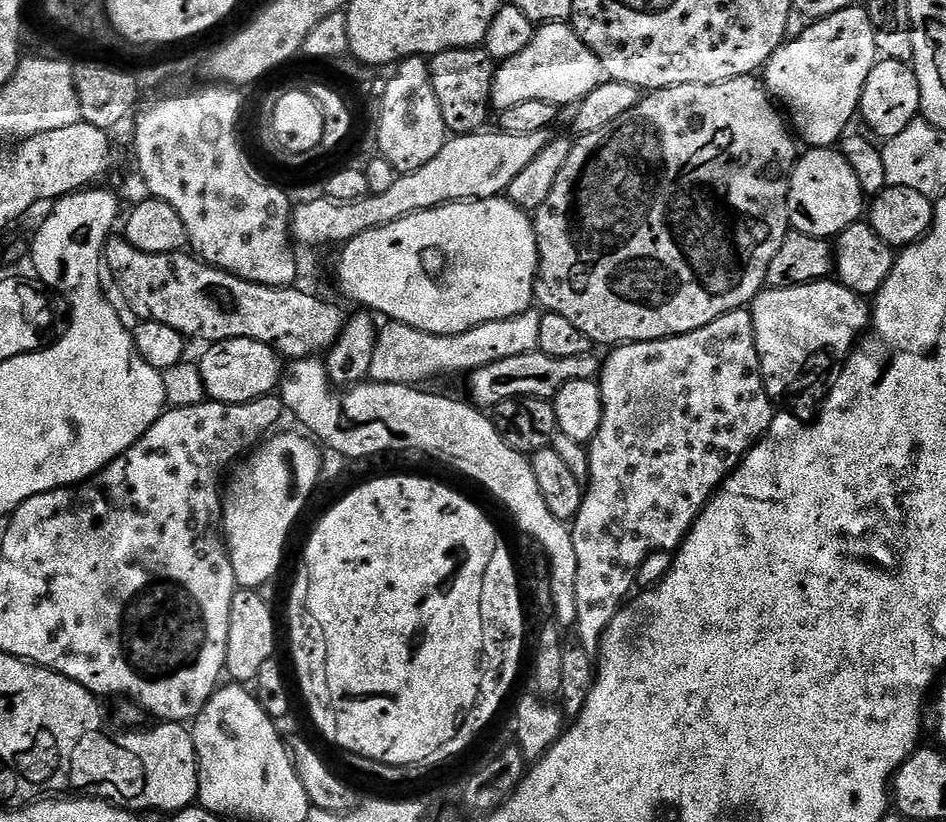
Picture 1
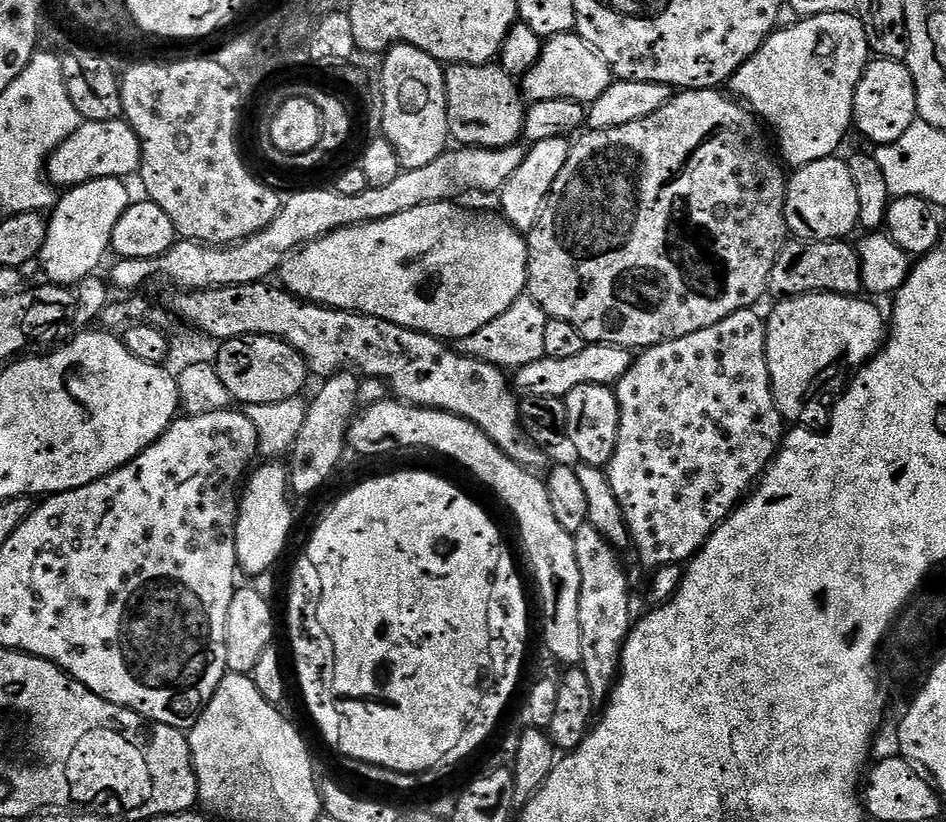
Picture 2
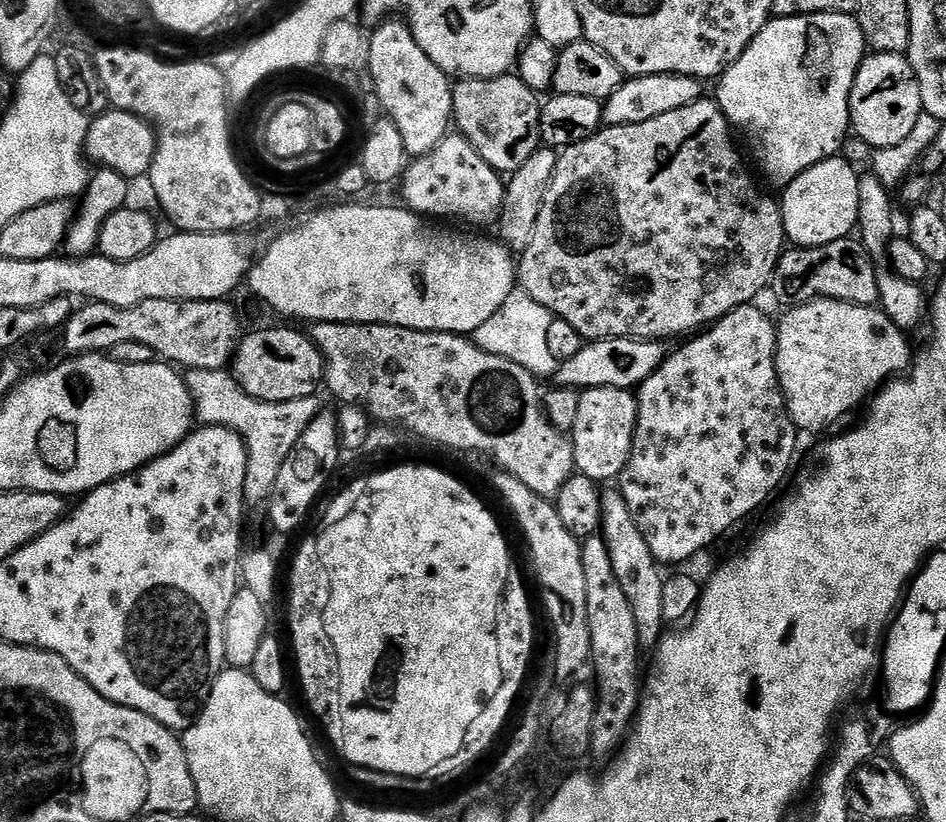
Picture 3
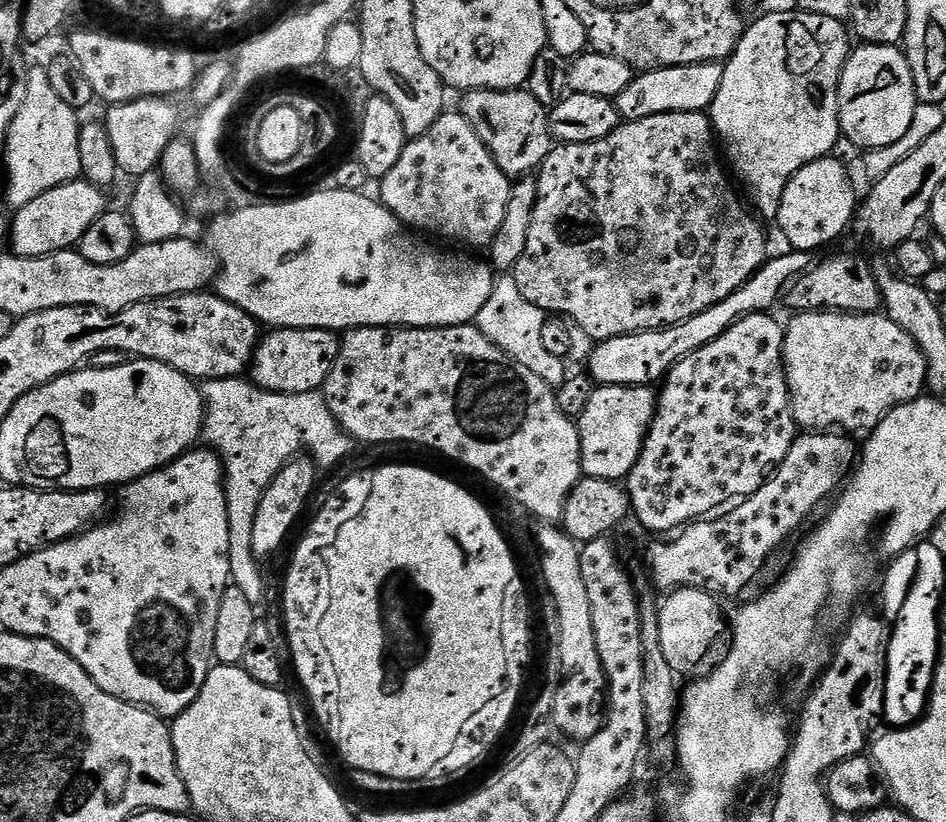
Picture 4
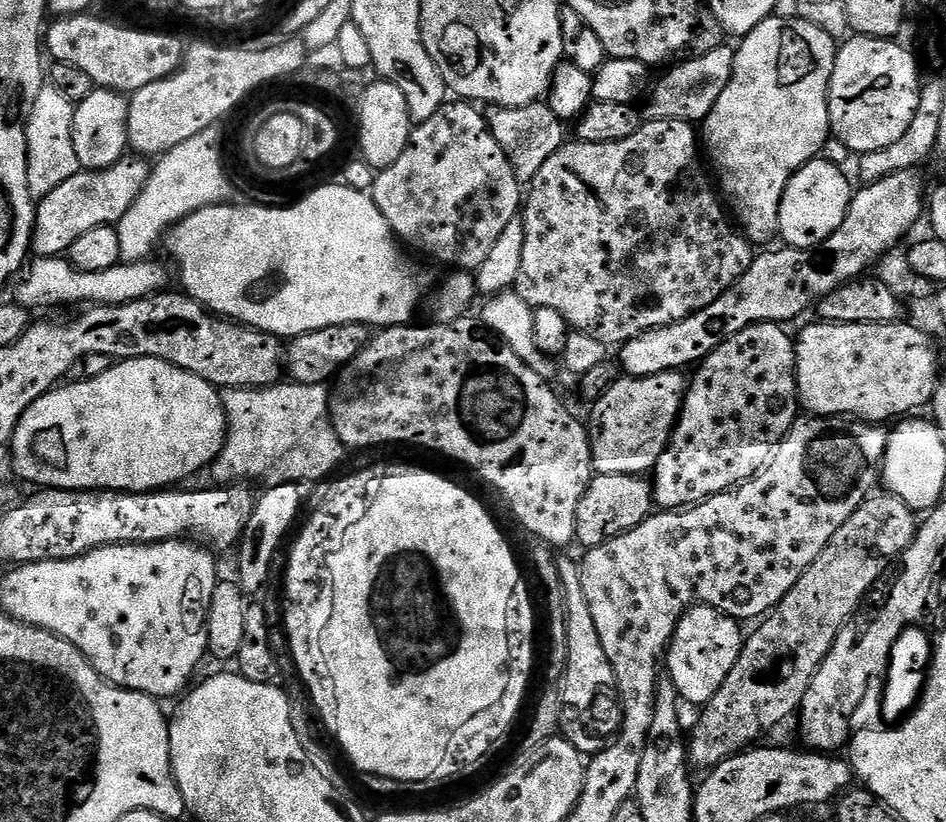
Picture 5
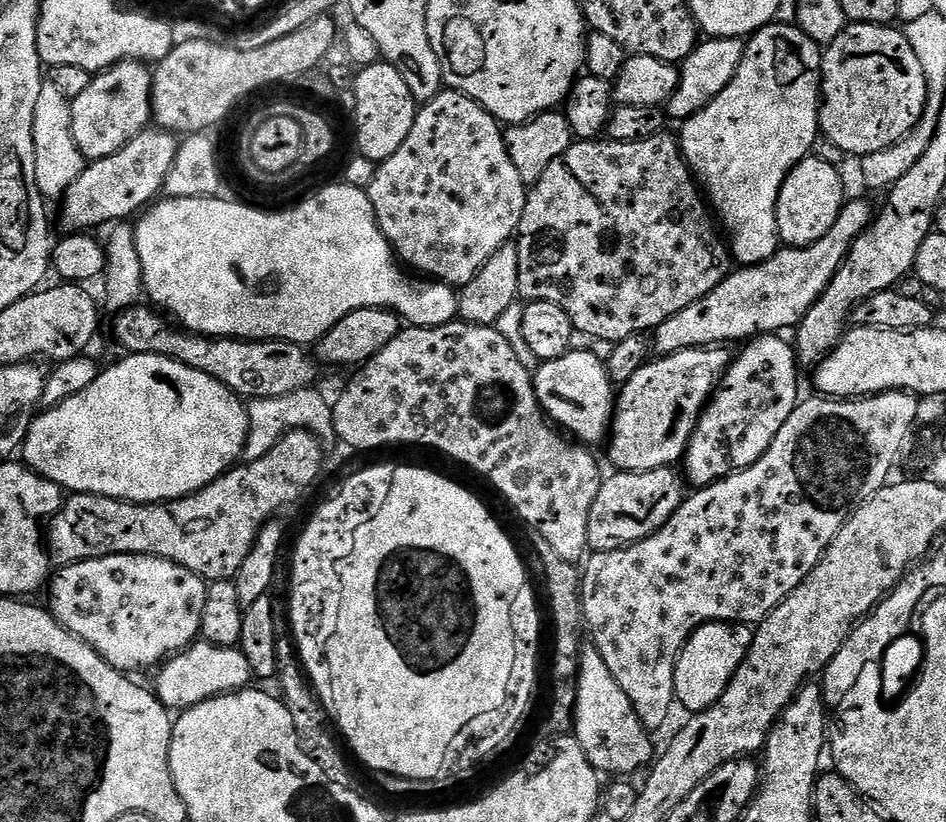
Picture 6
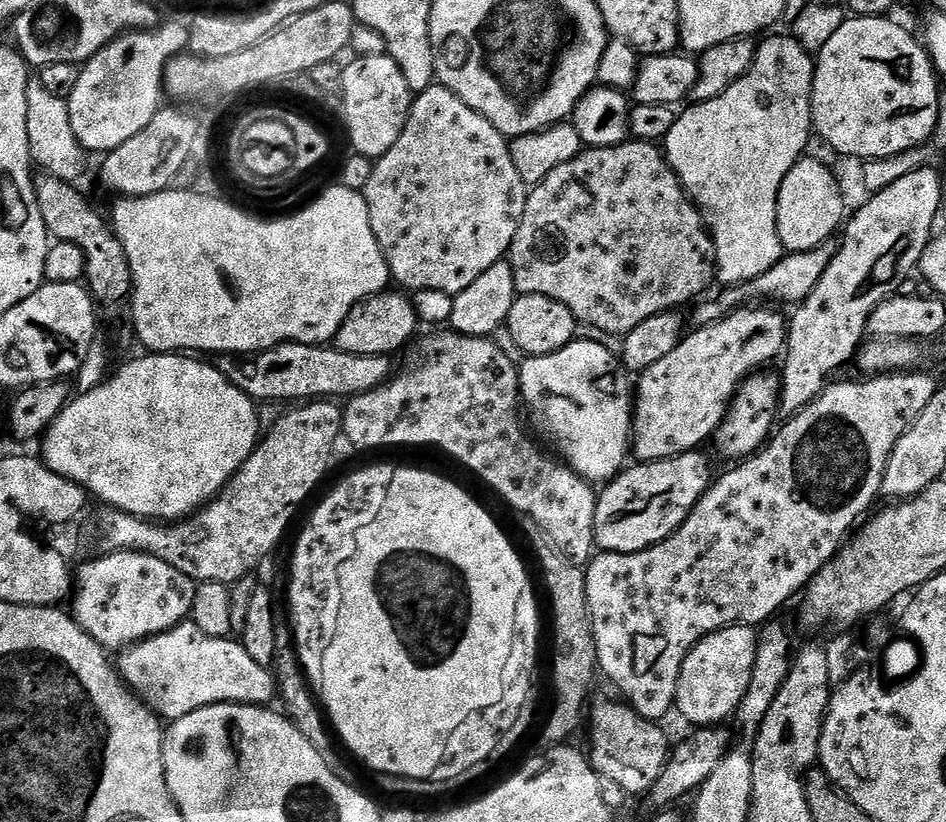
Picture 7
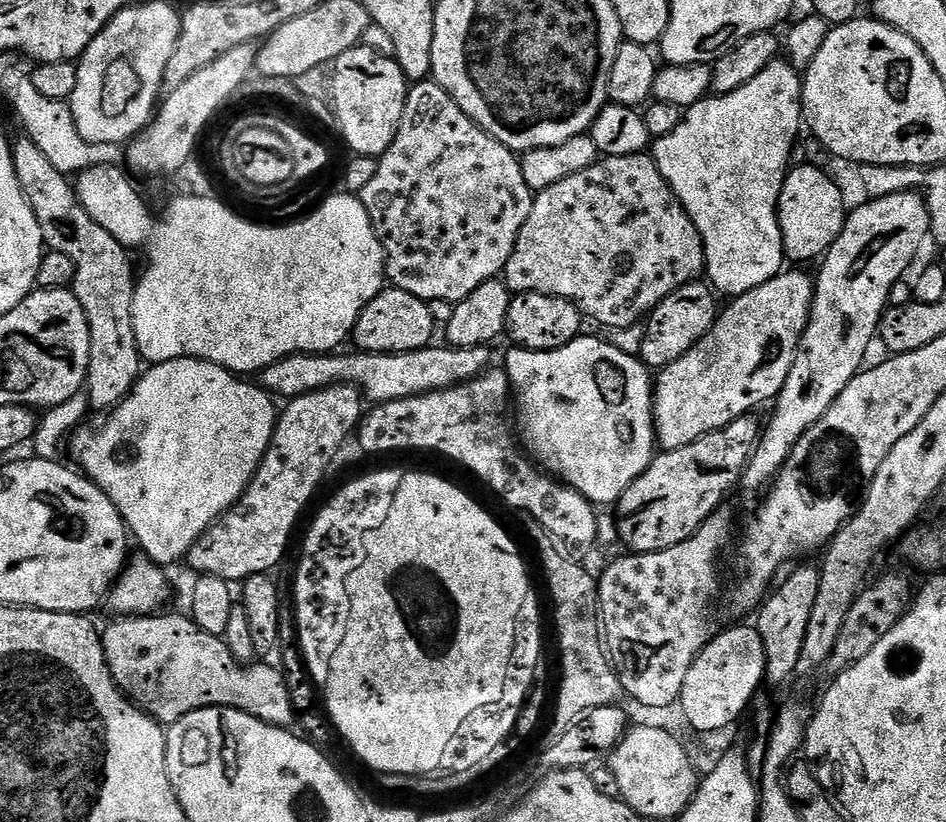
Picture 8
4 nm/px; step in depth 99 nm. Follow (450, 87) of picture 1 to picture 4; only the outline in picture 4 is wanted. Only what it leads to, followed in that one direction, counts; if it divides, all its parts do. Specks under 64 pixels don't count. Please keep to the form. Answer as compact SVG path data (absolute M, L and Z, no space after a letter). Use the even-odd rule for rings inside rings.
M473 88L463 93L464 101L458 104L459 111L464 113L466 122L474 126L474 134L482 138L486 150L498 162L498 166L509 178L523 178L529 174L535 173L540 165L544 163L546 157L554 151L554 141L552 131L548 125L549 109L534 98L534 94L527 90L511 88L510 90L490 90L489 88Z

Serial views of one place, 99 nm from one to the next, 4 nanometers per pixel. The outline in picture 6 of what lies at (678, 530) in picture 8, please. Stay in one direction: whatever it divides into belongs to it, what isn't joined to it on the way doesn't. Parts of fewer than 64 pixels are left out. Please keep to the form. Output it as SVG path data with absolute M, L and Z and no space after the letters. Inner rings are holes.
M675 467L645 472L617 471L601 483L598 498L590 506L590 526L586 526L588 547L592 552L613 552L636 544L656 531L672 517L686 498L686 480Z

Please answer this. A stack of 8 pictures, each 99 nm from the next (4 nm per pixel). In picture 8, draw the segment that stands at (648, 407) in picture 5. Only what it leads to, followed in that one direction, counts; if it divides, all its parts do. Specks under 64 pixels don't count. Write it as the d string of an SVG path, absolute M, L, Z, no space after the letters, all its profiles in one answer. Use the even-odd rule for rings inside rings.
M781 271L770 282L735 297L728 309L717 315L712 329L678 362L659 369L652 393L652 417L656 423L656 442L663 451L678 450L690 446L698 438L730 422L757 411L759 404L775 401L776 395L786 386L786 374L794 366L796 351L802 334L808 325L812 299L816 286L811 275L804 272Z

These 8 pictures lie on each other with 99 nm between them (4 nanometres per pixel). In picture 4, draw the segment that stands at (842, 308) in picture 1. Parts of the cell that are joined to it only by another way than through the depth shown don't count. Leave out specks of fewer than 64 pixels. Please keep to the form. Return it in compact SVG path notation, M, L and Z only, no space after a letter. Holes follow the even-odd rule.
M801 312L784 328L784 373L792 399L792 413L797 425L808 432L827 432L841 424L849 433L871 433L888 412L899 404L909 404L925 391L928 367L922 350L886 314L857 314L855 312Z

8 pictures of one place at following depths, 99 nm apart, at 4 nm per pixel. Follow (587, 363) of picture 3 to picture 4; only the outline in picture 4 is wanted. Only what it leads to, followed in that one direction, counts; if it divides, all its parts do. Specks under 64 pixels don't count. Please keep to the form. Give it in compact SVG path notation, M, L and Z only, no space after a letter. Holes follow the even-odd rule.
M788 250L785 256L773 255L761 268L756 271L755 276L730 298L702 310L694 318L684 321L682 324L671 324L668 328L662 328L658 332L635 332L629 336L619 336L609 340L599 341L588 360L587 371L597 385L607 386L652 386L663 381L671 368L682 358L686 358L694 350L714 342L734 322L738 322L744 316L753 316L756 312L767 313L776 304L776 299L781 299L782 293L795 281L796 277L803 276L809 268L813 267L814 260L807 252Z

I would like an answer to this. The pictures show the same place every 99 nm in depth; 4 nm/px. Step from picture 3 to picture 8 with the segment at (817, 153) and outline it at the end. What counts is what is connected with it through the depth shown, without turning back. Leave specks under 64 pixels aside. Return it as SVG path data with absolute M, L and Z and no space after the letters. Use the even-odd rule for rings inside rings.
M777 58L770 62L770 66L766 66L766 70L762 70L762 74L750 78L750 82L746 82L746 86L738 86L738 90L734 90L730 94L722 94L721 96L712 94L703 100L699 100L694 107L687 109L681 115L678 126L674 126L674 130L670 130L670 134L655 137L654 143L651 145L652 161L658 166L662 178L666 178L670 190L676 195L678 202L684 207L686 214L694 222L694 226L702 238L706 280L721 297L735 298L746 294L750 290L773 280L775 276L780 275L785 267L786 257L784 255L784 243L782 242L782 230L780 229L780 195L782 194L784 180L788 177L790 171L791 148L798 142L799 136L796 135L799 134L800 128L802 132L800 95L803 93L804 85L801 73L793 68L787 59Z

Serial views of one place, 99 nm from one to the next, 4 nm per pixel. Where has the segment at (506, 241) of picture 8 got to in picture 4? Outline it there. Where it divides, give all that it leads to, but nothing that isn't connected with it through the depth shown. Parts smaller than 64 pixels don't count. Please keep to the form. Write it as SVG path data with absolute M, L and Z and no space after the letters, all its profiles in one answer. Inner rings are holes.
M446 110L426 134L409 139L402 158L379 184L380 203L409 229L421 228L472 248L487 249L498 230L502 230L513 181L494 162L464 113Z

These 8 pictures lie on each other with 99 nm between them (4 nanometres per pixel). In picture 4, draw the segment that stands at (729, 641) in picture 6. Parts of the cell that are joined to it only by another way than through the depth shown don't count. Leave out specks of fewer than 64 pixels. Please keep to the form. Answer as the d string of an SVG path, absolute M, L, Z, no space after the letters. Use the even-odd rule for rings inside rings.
M674 588L665 596L668 597L665 600L663 597L658 608L658 639L662 641L662 654L666 654L666 662L670 662L677 677L688 678L701 671L700 663L711 654L720 635L723 632L725 635L726 612L724 616L721 601L713 593L703 592L701 588Z

